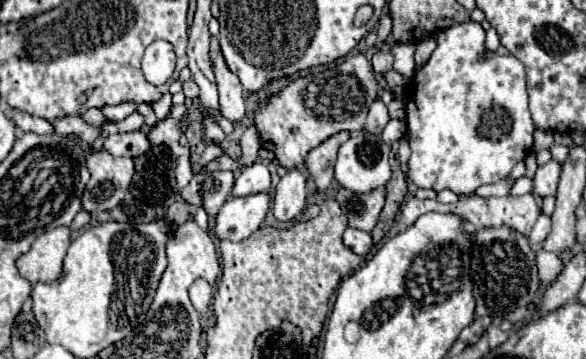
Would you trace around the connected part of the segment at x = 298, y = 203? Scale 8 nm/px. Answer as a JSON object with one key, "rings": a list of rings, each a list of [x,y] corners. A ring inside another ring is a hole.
{"rings":[[[299,169],[287,171],[287,175],[281,177],[275,197],[271,203],[271,209],[279,221],[291,221],[305,209],[305,197],[307,197],[307,175]]]}

